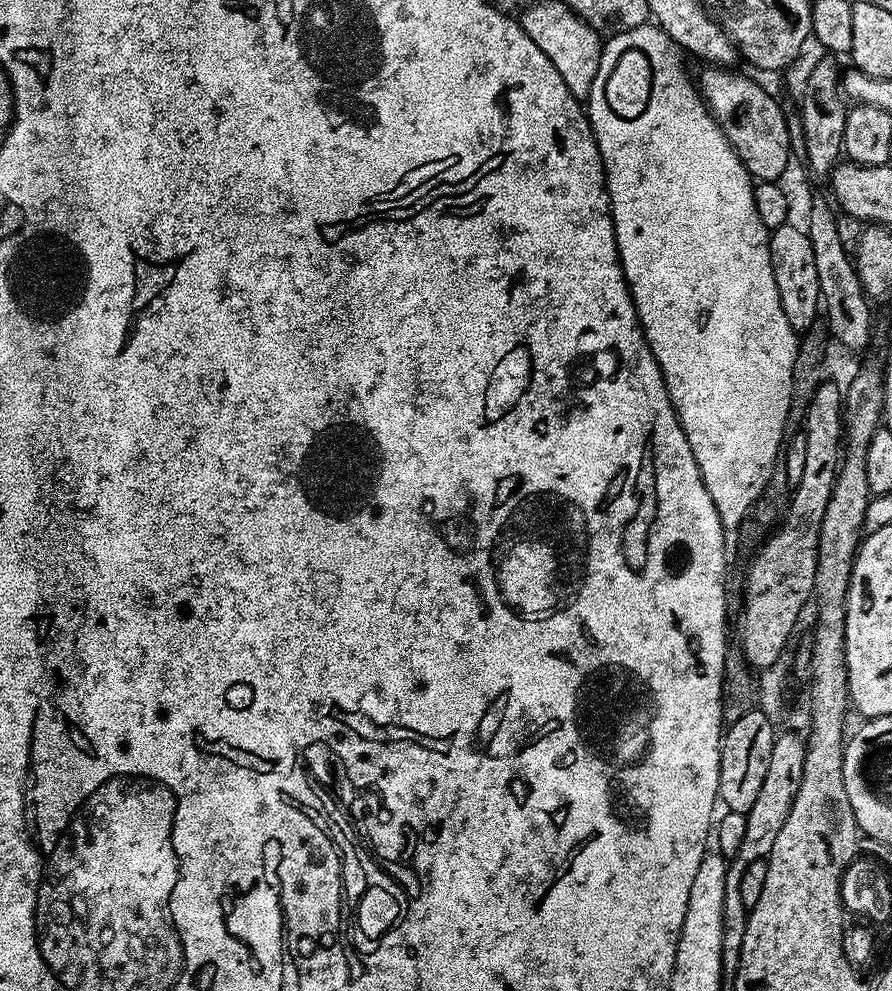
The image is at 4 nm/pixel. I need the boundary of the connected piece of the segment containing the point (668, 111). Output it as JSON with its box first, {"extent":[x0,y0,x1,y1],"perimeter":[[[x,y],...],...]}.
{"extent":[586,22,800,530],"perimeter":[[[652,22],[634,30],[609,35],[602,44],[602,58],[598,62],[598,74],[586,101],[586,111],[604,163],[604,182],[608,186],[608,201],[612,207],[620,265],[640,319],[640,329],[643,330],[646,342],[662,370],[670,402],[674,406],[676,417],[680,419],[686,442],[690,442],[690,450],[694,450],[702,482],[706,490],[710,490],[710,498],[714,498],[718,518],[724,529],[736,530],[739,529],[742,518],[746,518],[750,506],[754,506],[754,502],[762,494],[772,467],[776,464],[775,454],[783,443],[783,426],[790,410],[791,374],[800,341],[790,322],[786,322],[786,314],[778,298],[778,286],[774,286],[768,245],[770,229],[762,222],[762,218],[758,218],[758,210],[754,210],[754,179],[732,149],[719,122],[709,111],[693,77],[688,77],[680,56],[682,57],[681,49]]]}

